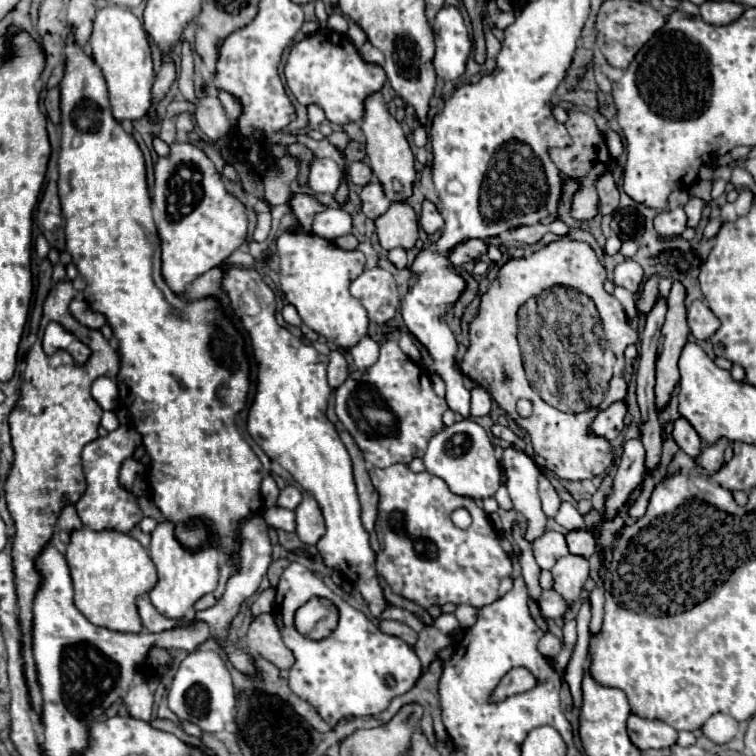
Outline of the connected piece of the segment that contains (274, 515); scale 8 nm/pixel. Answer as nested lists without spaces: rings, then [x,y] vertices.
[[[270,507],[264,515],[268,525],[294,525],[296,523],[296,513],[290,509],[280,509],[280,507]]]

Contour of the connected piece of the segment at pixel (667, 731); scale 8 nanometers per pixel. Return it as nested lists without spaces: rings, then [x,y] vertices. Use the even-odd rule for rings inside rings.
[[[634,713],[628,717],[628,735],[630,735],[630,741],[640,751],[672,747],[678,739],[678,731],[674,727],[670,727],[662,721],[642,719]]]

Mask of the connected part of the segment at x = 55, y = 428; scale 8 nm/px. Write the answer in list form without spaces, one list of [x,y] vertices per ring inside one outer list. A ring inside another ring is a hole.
[[[72,281],[56,283],[46,301],[44,301],[44,319],[40,321],[40,329],[48,325],[48,321],[56,321],[70,329],[80,341],[84,341],[92,355],[84,365],[78,365],[68,351],[56,351],[46,357],[40,339],[38,345],[30,349],[26,355],[26,369],[20,389],[20,399],[10,413],[10,435],[14,447],[14,463],[6,481],[6,503],[8,511],[16,523],[14,535],[14,575],[16,575],[16,593],[20,607],[20,627],[22,627],[22,645],[24,645],[24,663],[26,663],[26,679],[30,685],[30,699],[34,709],[42,703],[42,695],[36,683],[34,659],[30,649],[30,631],[32,631],[32,599],[40,583],[40,575],[34,569],[34,559],[42,551],[42,547],[52,537],[54,525],[60,517],[60,511],[66,505],[74,505],[84,489],[86,479],[82,473],[82,449],[90,441],[98,437],[102,407],[90,395],[90,387],[98,377],[116,379],[120,371],[120,353],[110,347],[104,335],[98,329],[86,329],[78,321],[74,321],[70,313],[70,301],[76,297],[76,289]]]

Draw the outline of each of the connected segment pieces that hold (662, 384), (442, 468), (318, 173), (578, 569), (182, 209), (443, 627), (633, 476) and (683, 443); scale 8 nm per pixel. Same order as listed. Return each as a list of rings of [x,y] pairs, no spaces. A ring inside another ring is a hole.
[[[680,281],[672,283],[668,295],[668,313],[662,327],[662,337],[658,345],[656,359],[656,409],[662,411],[672,399],[672,391],[678,385],[678,357],[682,347],[688,341],[688,323],[686,323],[686,289]]]
[[[464,419],[436,433],[430,439],[428,451],[422,457],[422,461],[426,465],[426,471],[442,477],[448,483],[450,491],[456,495],[466,495],[478,501],[494,497],[496,489],[500,487],[500,469],[494,457],[492,441],[488,433],[472,419]]]
[[[314,159],[310,165],[308,185],[314,193],[336,193],[342,183],[342,171],[332,159]]]
[[[566,555],[560,557],[556,561],[556,565],[552,567],[552,575],[554,575],[554,589],[568,601],[572,603],[574,599],[578,599],[584,581],[588,579],[588,571],[590,571],[590,563],[586,557],[582,555]]]
[[[174,143],[170,149],[170,155],[160,157],[154,167],[156,183],[152,193],[152,211],[162,247],[162,277],[166,285],[182,297],[194,279],[226,261],[230,253],[242,245],[246,239],[248,221],[244,215],[244,205],[226,193],[214,163],[196,145]],[[180,167],[190,167],[192,171],[202,173],[200,193],[192,193],[192,189],[168,189],[168,179]]]
[[[444,613],[434,621],[434,627],[440,629],[442,633],[450,633],[452,629],[458,627],[458,619],[454,617],[454,613]]]
[[[628,439],[624,443],[624,453],[614,477],[612,493],[608,495],[604,505],[606,517],[614,517],[614,513],[618,513],[618,505],[622,505],[626,497],[630,497],[630,489],[634,489],[634,485],[638,485],[642,477],[644,477],[644,445],[640,439]]]
[[[678,419],[676,423],[674,423],[674,439],[676,439],[676,443],[678,443],[678,447],[688,455],[688,457],[692,457],[694,461],[698,461],[700,459],[700,439],[698,439],[698,433],[692,429],[692,427],[688,427],[688,421],[686,419]]]

